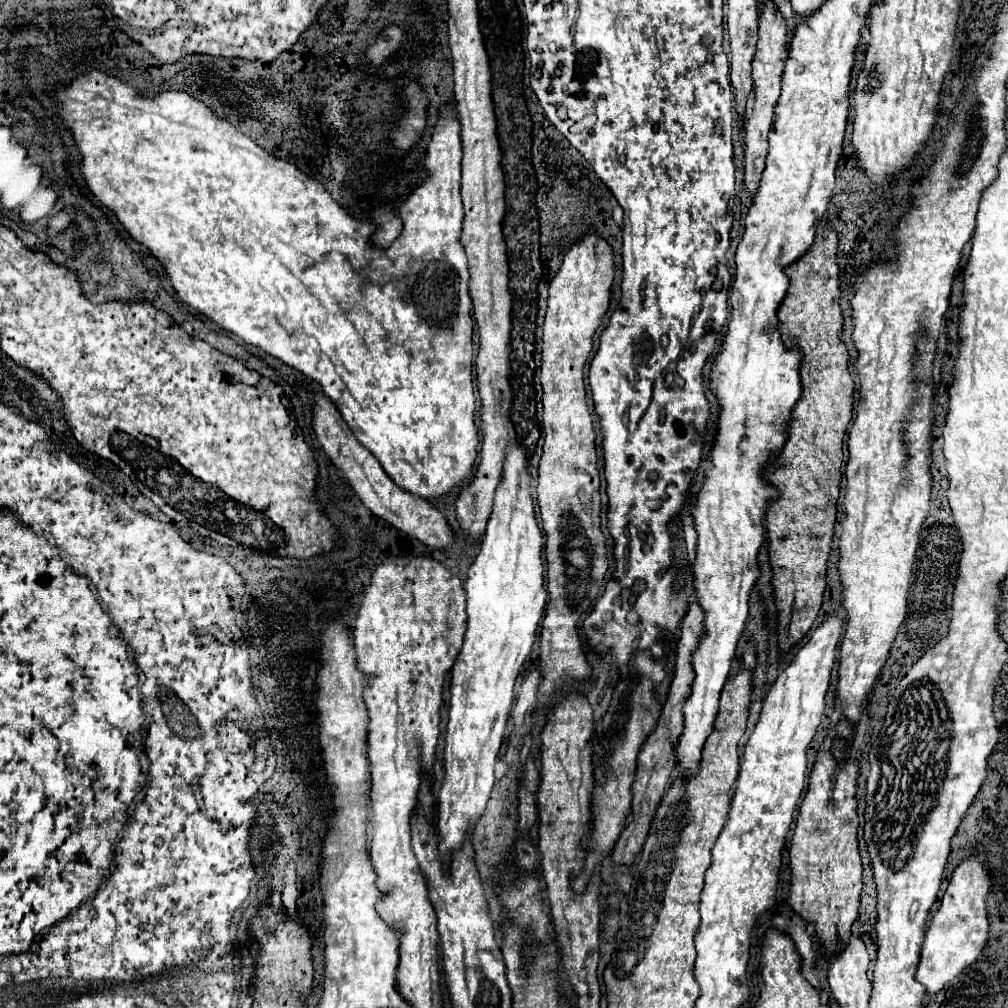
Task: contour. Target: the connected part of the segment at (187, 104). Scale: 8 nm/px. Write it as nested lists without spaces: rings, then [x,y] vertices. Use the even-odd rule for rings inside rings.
[[[89,72],[79,76],[69,86],[57,88],[55,98],[61,104],[61,116],[65,124],[73,130],[73,138],[83,154],[83,176],[89,190],[99,198],[101,204],[111,208],[119,222],[127,228],[133,240],[145,244],[153,256],[165,266],[171,284],[177,296],[191,308],[203,312],[209,320],[217,322],[225,330],[239,336],[245,344],[257,346],[267,354],[279,358],[283,364],[303,372],[307,378],[315,380],[323,392],[333,400],[343,420],[355,434],[355,438],[365,446],[389,474],[389,478],[403,490],[433,498],[441,496],[459,482],[463,482],[477,458],[477,428],[475,428],[475,392],[473,392],[472,370],[474,364],[473,319],[471,316],[472,300],[467,290],[469,270],[467,256],[461,244],[461,222],[463,222],[463,204],[461,204],[461,136],[455,108],[443,110],[439,126],[435,126],[433,140],[427,150],[425,168],[429,170],[427,180],[407,198],[407,202],[397,210],[403,230],[389,248],[379,248],[371,242],[377,226],[371,222],[359,222],[341,208],[321,182],[301,172],[289,160],[277,158],[257,146],[251,138],[235,130],[227,120],[217,118],[203,102],[191,98],[185,92],[163,92],[157,98],[147,98],[137,94],[127,82],[105,76],[101,72]]]

